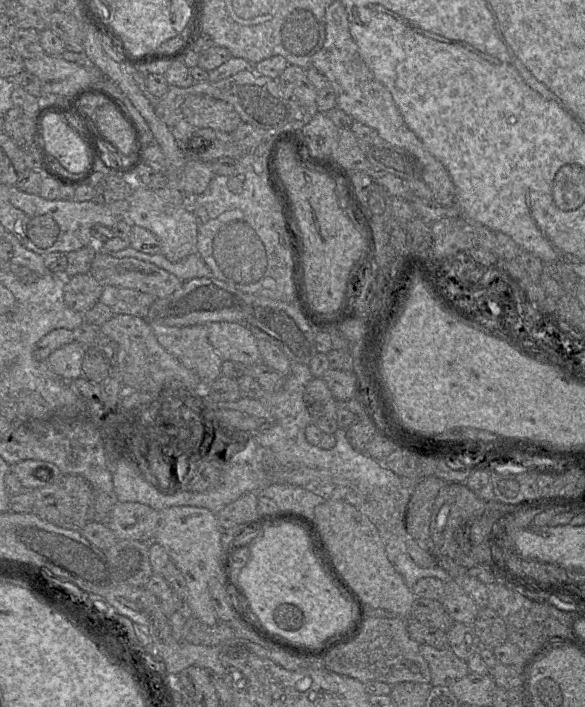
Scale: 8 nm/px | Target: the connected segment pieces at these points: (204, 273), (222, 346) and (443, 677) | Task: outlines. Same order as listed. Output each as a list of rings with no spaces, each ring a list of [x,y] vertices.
[[[131,246],[119,251],[109,252],[109,254],[116,258],[132,257],[153,263],[183,282],[193,278],[211,277],[210,269],[196,252],[192,252],[176,262],[169,261],[163,254],[146,254]]]
[[[212,322],[201,324],[207,326],[209,342],[220,355],[222,360],[240,362],[245,366],[252,366],[262,362],[262,356],[258,349],[258,339],[248,326],[234,322]]]
[[[420,644],[420,652],[429,665],[432,686],[450,686],[470,673],[467,661],[450,648]]]

